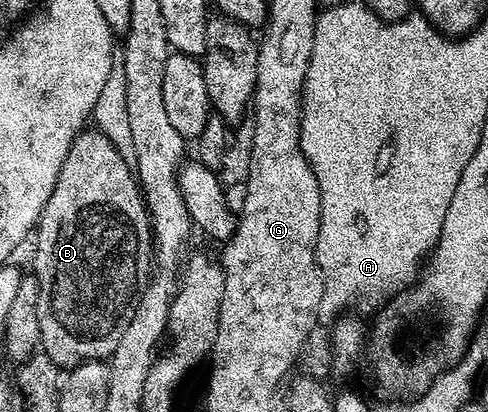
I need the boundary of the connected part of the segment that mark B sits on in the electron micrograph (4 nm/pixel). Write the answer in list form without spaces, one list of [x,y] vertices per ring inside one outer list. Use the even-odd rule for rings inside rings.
[[[79,132],[64,158],[64,166],[60,166],[56,186],[36,225],[38,241],[34,244],[32,272],[39,284],[40,348],[54,364],[69,370],[88,360],[105,361],[112,356],[136,303],[136,293],[140,288],[138,232],[146,232],[147,228],[147,207],[127,157],[119,154],[103,132]]]

